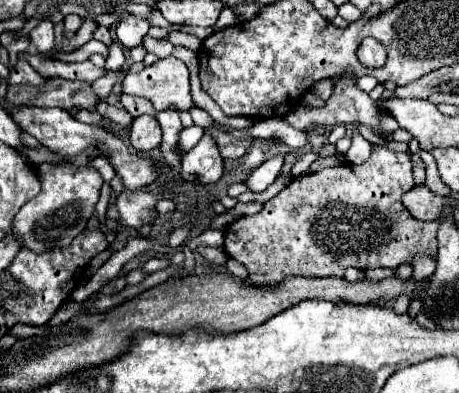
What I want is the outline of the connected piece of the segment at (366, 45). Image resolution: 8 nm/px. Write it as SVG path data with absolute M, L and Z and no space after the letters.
M365 39L359 49L357 49L357 59L361 61L361 65L365 67L377 67L377 53L387 53L387 49L383 47L383 43L375 41L375 39Z

